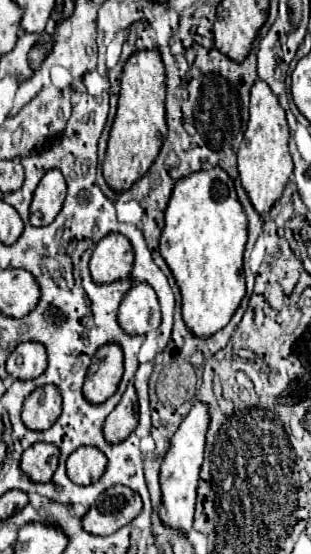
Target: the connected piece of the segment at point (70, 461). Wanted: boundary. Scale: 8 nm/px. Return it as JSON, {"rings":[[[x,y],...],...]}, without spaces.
{"rings":[[[83,446],[83,448],[77,448],[67,458],[67,476],[71,482],[79,486],[87,486],[97,482],[103,476],[105,464],[107,464],[107,458],[103,456],[103,452],[91,446]]]}

